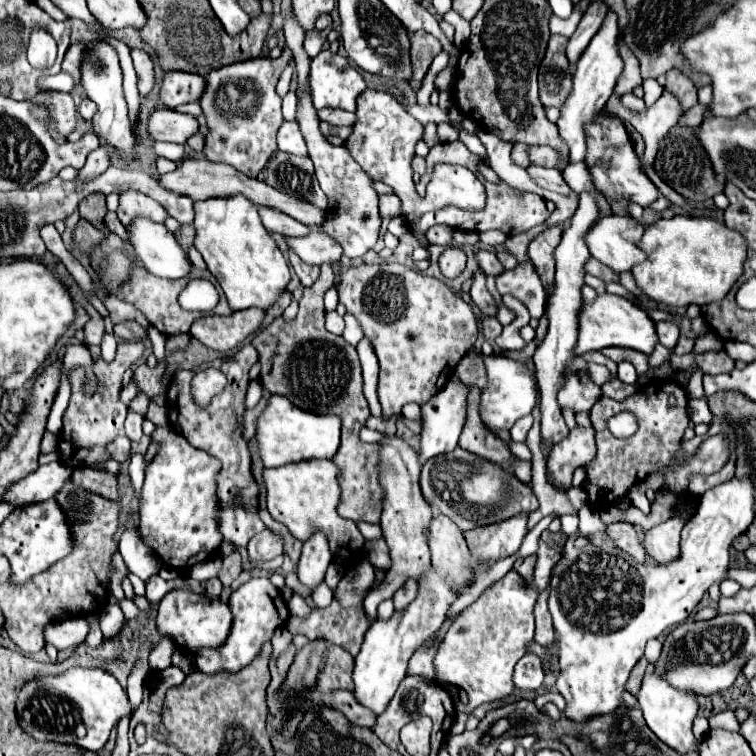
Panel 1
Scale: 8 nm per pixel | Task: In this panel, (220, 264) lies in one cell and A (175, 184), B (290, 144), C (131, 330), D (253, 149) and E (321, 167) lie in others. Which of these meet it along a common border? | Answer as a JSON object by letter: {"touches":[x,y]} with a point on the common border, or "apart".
{"A":{"touches":[228,196]},"B":"apart","C":"apart","D":"apart","E":"apart"}

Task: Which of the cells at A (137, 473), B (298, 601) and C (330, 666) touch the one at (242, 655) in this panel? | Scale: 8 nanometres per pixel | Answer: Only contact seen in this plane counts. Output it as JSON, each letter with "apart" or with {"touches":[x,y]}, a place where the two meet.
{"A":"apart","B":{"touches":[288,609]},"C":"apart"}

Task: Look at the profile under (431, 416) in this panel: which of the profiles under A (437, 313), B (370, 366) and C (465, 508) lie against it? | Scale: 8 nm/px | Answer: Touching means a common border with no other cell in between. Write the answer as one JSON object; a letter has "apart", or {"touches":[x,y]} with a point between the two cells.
{"A":{"touches":[435,393]},"B":"apart","C":{"touches":[440,454]}}

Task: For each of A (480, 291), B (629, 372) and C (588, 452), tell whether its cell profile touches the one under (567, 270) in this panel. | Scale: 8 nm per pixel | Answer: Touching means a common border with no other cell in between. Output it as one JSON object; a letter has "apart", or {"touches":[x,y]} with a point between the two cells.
{"A":"apart","B":"apart","C":{"touches":[564,438]}}

